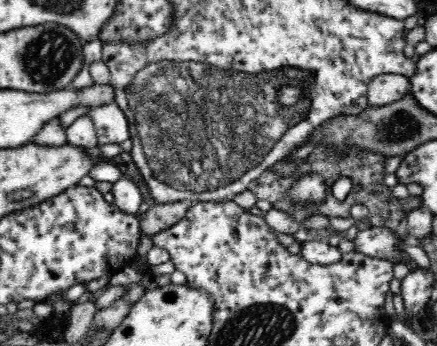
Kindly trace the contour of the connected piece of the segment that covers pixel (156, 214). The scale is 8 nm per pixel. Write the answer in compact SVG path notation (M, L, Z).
M173 202L173 204L151 206L140 220L142 235L150 238L171 228L185 216L190 205L187 202Z

